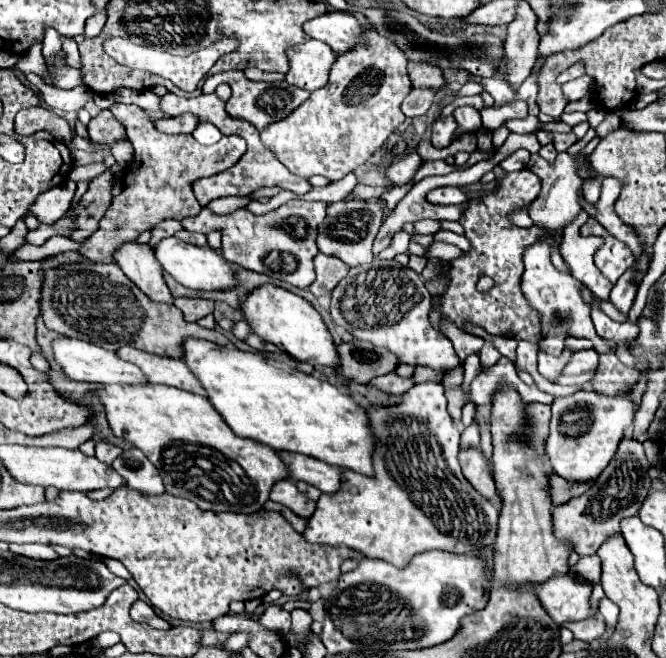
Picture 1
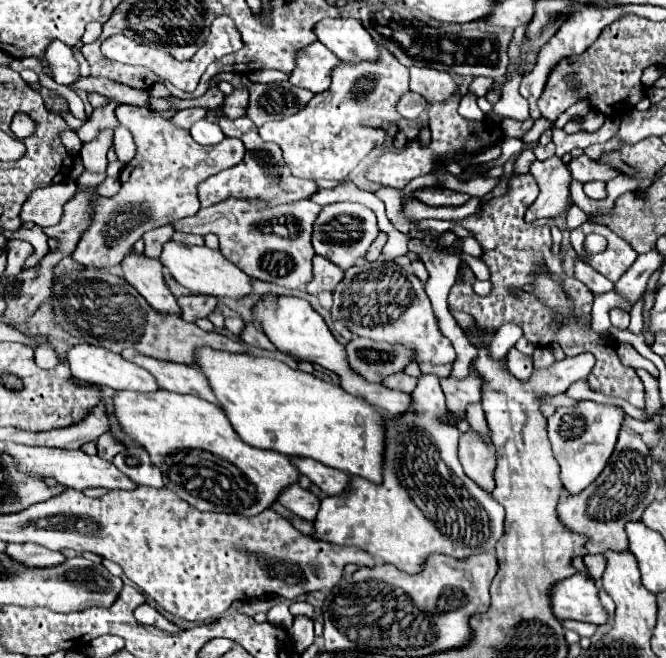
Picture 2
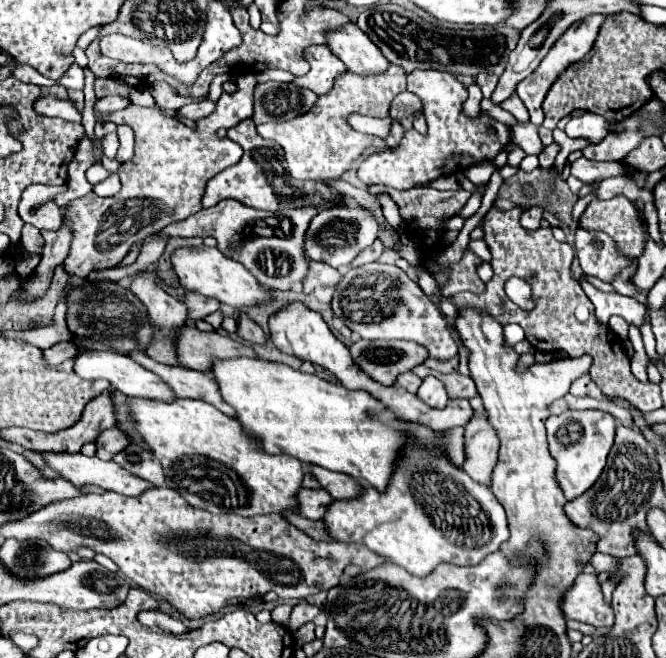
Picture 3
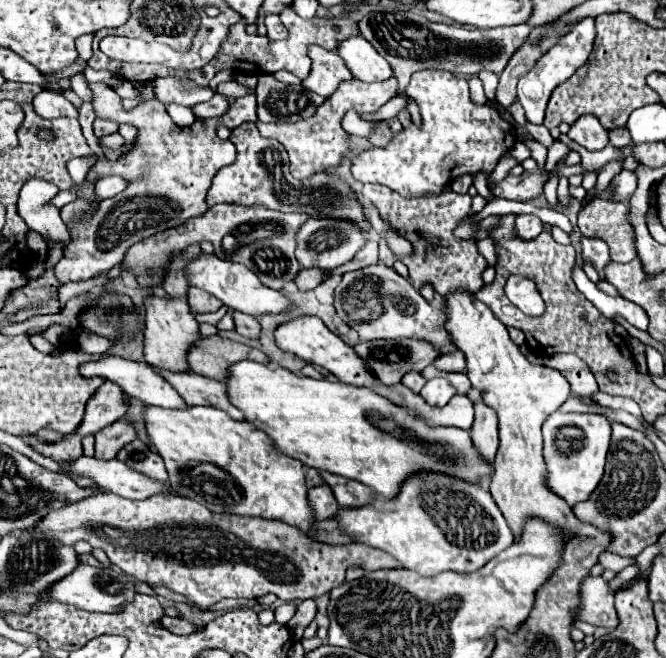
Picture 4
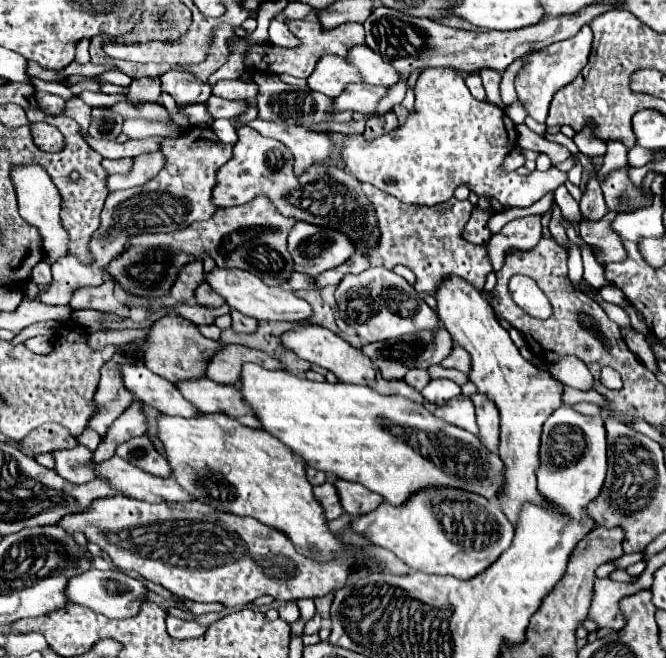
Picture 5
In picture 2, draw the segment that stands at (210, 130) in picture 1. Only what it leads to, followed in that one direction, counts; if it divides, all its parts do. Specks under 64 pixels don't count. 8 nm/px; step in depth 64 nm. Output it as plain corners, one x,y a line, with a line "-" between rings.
200,120
196,122
192,128
190,128
190,134
192,138
198,142
198,144
218,144
224,134
220,132
220,126
218,124
212,124
210,120

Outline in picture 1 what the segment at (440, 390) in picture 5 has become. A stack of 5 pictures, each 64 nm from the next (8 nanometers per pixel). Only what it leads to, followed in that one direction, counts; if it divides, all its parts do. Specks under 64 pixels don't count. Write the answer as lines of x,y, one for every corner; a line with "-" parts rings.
424,382
424,384
416,384
412,386
408,392
404,392
400,396
400,404
394,406
370,406
366,410
368,420
370,420
370,430
374,434
374,452
372,452
372,462
374,462
374,476
364,476
352,470
342,470
342,486
336,494
322,494
316,504
316,512
306,520
306,530
302,532
304,540
312,542
312,544
328,544
328,546
348,546
360,554
364,554
366,558
382,558
398,568
406,566
406,562
418,554
418,552
426,552
426,550
446,550
446,552
456,552
456,554
470,554
476,552
484,546
494,544
496,540
496,524
498,524
498,516
500,510
498,506
494,506
494,502
484,500
470,484
468,480
462,476
460,472
460,464
458,464
458,442
460,442
460,432
454,426
450,414
446,412
446,396
444,396
444,388
440,382

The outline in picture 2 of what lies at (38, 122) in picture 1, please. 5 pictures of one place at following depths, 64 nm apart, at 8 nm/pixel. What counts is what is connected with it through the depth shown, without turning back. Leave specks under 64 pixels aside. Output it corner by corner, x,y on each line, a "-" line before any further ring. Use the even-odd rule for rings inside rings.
18,112
12,120
12,132
16,138
28,138
32,136
32,132
36,132
36,122
32,120
32,116
-
62,130
62,132
60,132
60,140
62,140
62,144
68,148
68,152
70,152
72,156
76,156
76,154
80,152
82,142
80,142
80,138
78,138
78,134
76,134
76,132

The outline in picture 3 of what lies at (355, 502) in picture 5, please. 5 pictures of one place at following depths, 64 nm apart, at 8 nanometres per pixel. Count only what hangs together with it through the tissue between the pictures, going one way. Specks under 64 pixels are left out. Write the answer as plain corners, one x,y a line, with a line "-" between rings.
308,466
310,474
320,482
320,486
334,496
334,500
350,500
360,494
360,484
352,476
344,476
320,466

